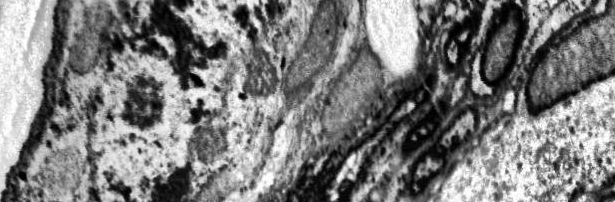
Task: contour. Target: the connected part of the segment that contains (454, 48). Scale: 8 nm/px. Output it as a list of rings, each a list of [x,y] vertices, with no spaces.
[[[453,37],[446,47],[446,57],[450,65],[456,66],[462,56],[463,48]]]

